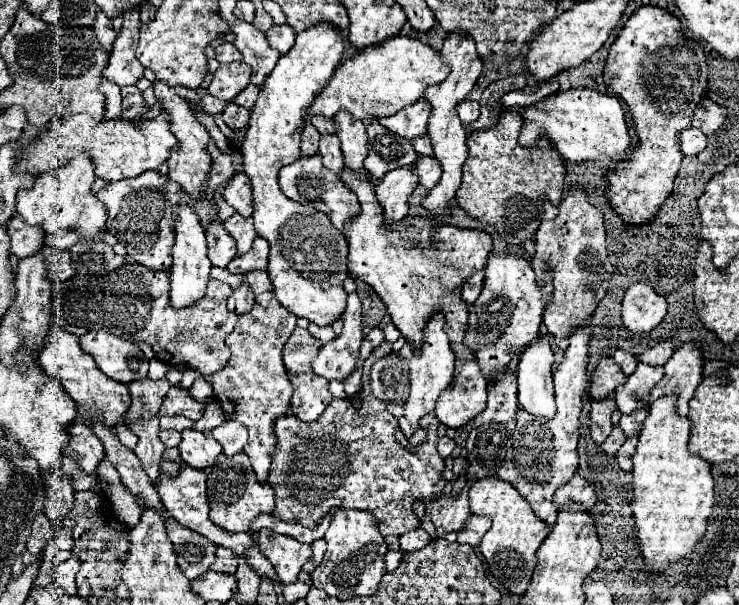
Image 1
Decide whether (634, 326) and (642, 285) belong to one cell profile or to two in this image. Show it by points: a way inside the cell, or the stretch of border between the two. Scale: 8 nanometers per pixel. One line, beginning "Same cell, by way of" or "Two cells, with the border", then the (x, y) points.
Same cell, by way of (630, 309)

